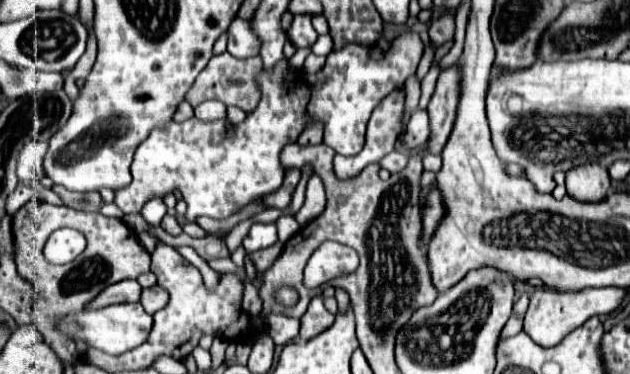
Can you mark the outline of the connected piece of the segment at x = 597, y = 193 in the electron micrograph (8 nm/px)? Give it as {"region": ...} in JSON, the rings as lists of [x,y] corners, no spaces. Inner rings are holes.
{"region":[[[580,165],[566,173],[566,191],[576,201],[604,201],[608,189],[610,177],[600,165]]]}

